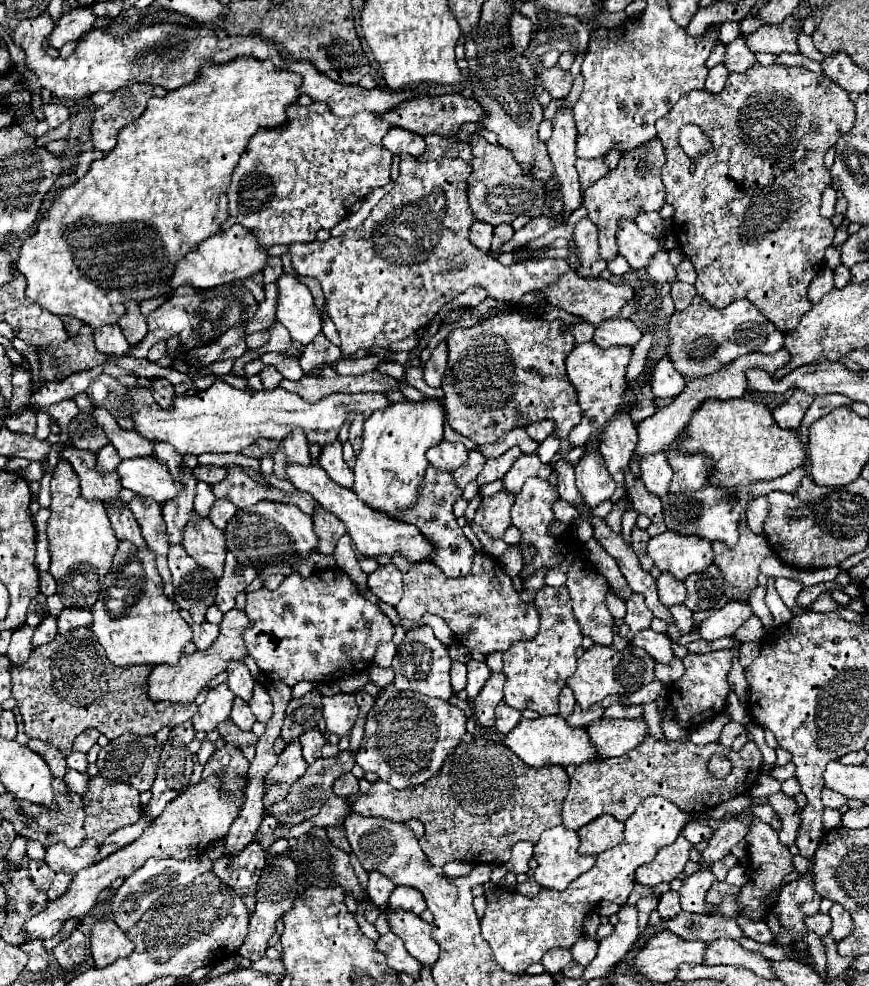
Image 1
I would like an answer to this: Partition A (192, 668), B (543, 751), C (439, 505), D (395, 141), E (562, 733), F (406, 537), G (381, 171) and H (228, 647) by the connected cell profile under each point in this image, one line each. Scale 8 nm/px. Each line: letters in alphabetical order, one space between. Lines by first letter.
A H
B E
C
D
F
G

